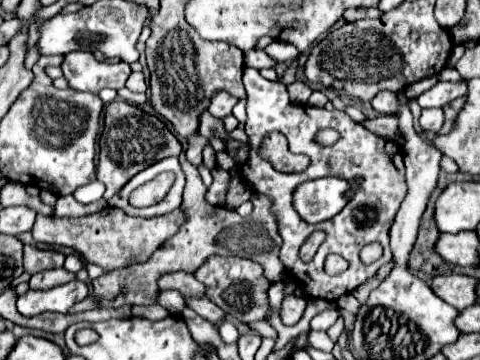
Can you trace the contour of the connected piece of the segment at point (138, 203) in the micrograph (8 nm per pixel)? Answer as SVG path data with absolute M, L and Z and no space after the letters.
M161 173L151 182L135 189L129 197L129 202L132 206L137 208L151 206L166 196L174 181L174 173Z

